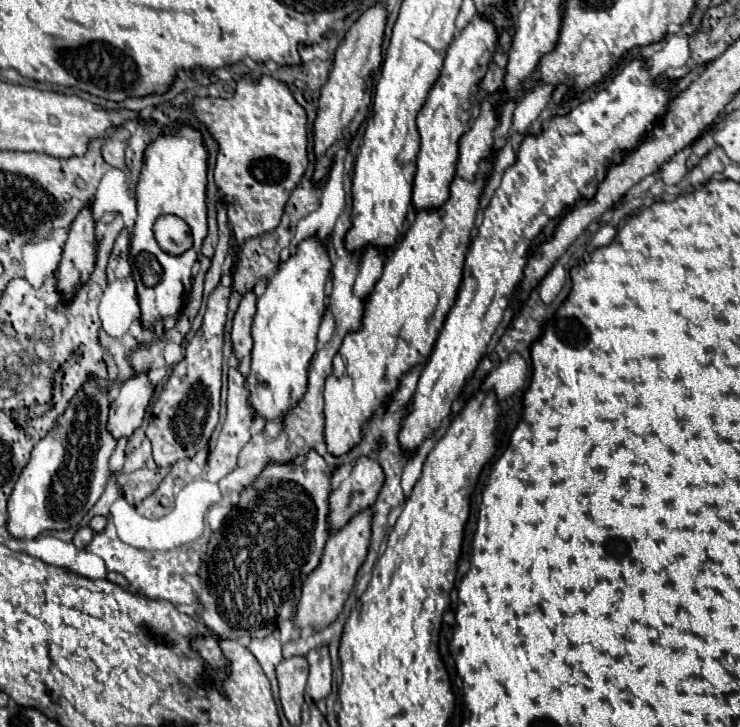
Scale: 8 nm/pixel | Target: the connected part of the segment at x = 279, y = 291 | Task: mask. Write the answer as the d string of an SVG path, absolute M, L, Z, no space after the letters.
M318 238L304 240L296 254L278 266L270 278L262 298L258 300L258 312L252 324L252 360L248 374L250 406L256 416L266 422L282 420L292 406L300 402L308 388L308 366L316 352L316 334L326 312L324 286L330 274L330 260L326 248Z

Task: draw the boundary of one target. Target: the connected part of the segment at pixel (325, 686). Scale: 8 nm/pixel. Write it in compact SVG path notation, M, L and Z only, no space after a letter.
M328 648L310 650L306 656L310 664L310 676L306 684L306 702L320 702L330 694L330 682L332 682L332 666Z

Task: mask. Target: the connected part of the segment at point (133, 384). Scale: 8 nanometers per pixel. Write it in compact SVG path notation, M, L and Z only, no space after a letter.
M136 374L120 386L108 414L108 432L116 438L130 438L142 424L142 416L152 398L152 384L146 374Z

